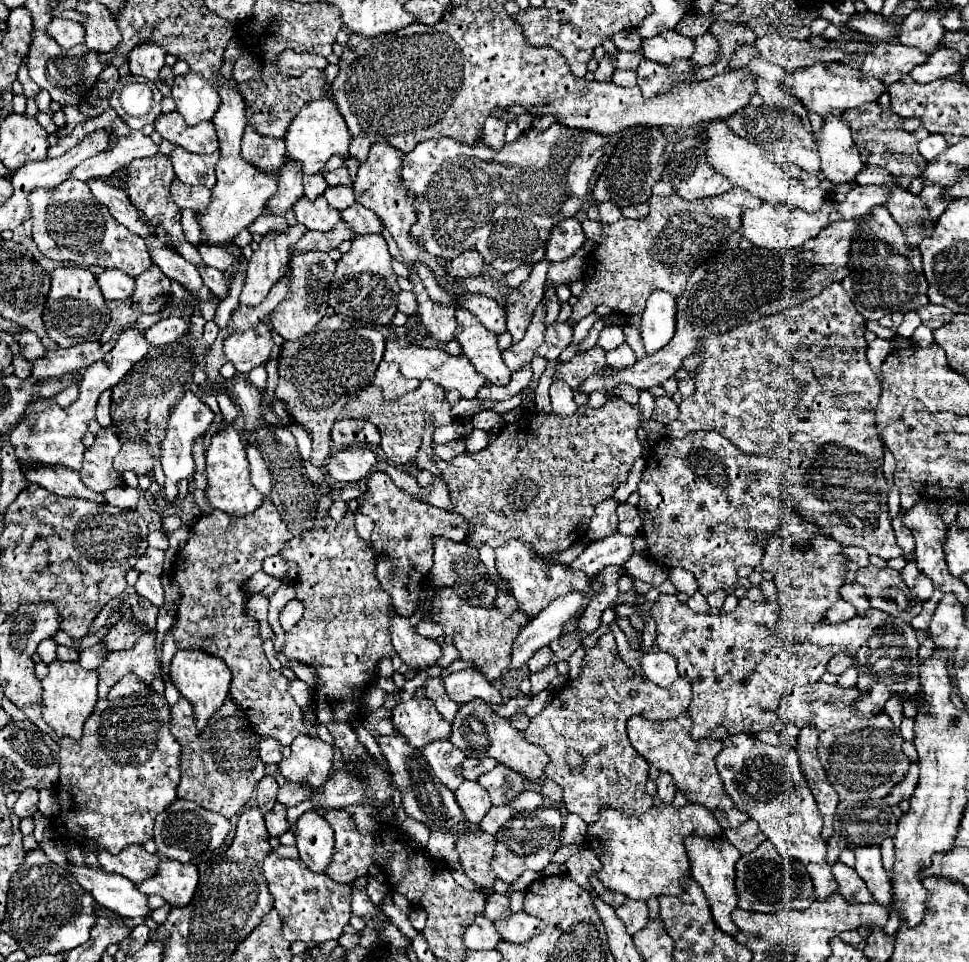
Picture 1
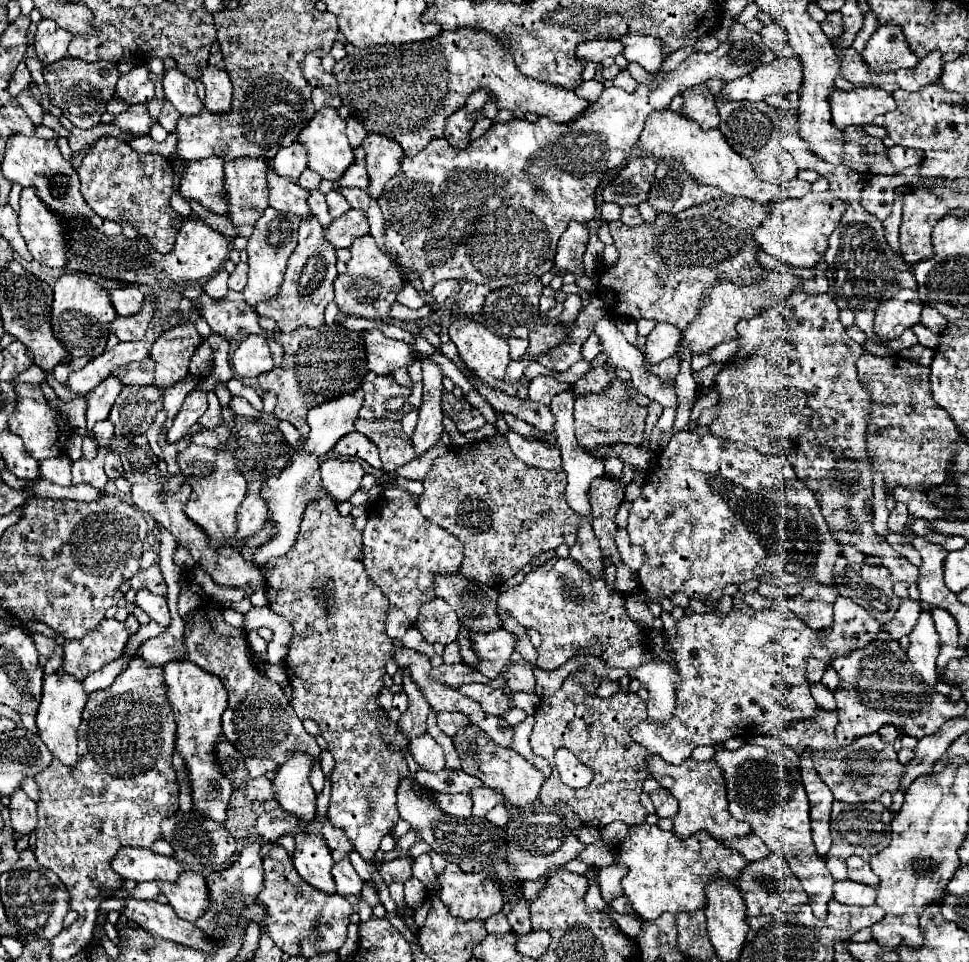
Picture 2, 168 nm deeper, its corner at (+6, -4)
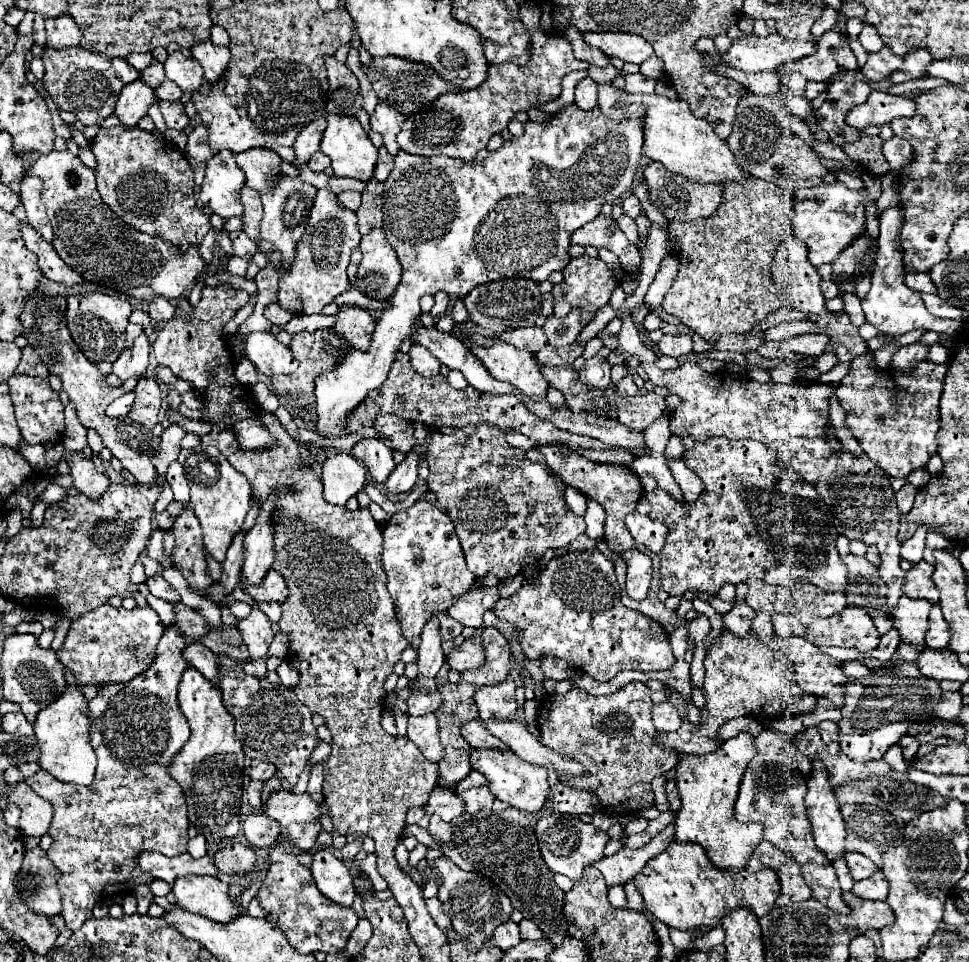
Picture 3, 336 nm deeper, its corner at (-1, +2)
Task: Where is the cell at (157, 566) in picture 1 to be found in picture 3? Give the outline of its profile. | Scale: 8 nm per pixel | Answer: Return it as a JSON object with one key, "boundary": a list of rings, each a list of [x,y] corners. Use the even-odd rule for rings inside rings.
{"boundary":[[[156,574],[156,576],[152,576],[152,578],[146,578],[146,586],[148,586],[148,590],[150,590],[156,598],[162,598],[162,600],[166,600],[166,602],[180,600],[178,592],[176,592],[160,574]]]}

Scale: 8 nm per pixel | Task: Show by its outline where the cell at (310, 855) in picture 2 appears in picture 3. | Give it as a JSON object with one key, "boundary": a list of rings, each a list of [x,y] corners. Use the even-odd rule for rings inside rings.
{"boundary":[[[320,846],[312,854],[312,866],[310,872],[316,880],[318,890],[342,906],[352,906],[352,900],[356,896],[352,876],[348,866],[338,860],[330,848]]]}

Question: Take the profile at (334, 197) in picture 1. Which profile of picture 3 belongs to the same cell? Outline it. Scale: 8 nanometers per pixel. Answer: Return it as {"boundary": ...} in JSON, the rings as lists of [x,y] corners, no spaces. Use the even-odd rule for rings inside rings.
{"boundary":[[[344,192],[344,194],[338,194],[338,200],[344,208],[348,210],[356,210],[360,206],[360,194],[358,192]]]}

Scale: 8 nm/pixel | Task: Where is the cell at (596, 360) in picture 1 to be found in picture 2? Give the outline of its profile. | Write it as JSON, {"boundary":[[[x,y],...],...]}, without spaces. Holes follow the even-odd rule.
{"boundary":[[[537,376],[531,386],[529,386],[529,398],[535,402],[541,402],[545,406],[549,406],[551,398],[555,394],[559,394],[561,390],[567,390],[571,384],[561,384],[557,382],[553,376]]]}

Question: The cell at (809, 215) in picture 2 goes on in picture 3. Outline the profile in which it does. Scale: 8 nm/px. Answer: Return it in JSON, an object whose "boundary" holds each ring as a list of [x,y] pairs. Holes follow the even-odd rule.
{"boundary":[[[864,176],[866,194],[856,194],[848,190],[842,182],[820,184],[810,190],[796,190],[796,218],[794,218],[794,238],[808,248],[808,260],[814,266],[834,262],[836,256],[848,246],[848,240],[854,240],[864,228],[864,202],[878,200],[880,196],[880,178]]]}

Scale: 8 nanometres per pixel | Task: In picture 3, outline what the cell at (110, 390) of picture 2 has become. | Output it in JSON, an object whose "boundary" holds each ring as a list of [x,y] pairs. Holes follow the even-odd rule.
{"boundary":[[[144,334],[138,336],[136,344],[120,354],[120,358],[112,364],[112,372],[124,382],[132,376],[144,376],[146,374],[146,368],[148,368],[148,354],[150,354],[150,344],[148,344],[148,338]]]}

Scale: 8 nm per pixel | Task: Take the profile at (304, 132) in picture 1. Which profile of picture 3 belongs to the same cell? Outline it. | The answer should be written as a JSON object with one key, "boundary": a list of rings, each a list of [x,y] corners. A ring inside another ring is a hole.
{"boundary":[[[328,114],[326,116],[326,130],[324,130],[322,142],[320,142],[320,152],[324,152],[332,160],[332,170],[336,176],[348,176],[348,178],[358,178],[358,180],[370,180],[372,178],[378,148],[374,148],[368,134],[360,126],[358,118]]]}

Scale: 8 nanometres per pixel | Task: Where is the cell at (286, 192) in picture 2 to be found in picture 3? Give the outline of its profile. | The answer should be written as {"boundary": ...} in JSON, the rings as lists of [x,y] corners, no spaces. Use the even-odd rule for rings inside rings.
{"boundary":[[[250,148],[248,152],[234,154],[234,158],[246,174],[246,184],[258,192],[268,192],[270,190],[268,180],[272,176],[282,174],[280,170],[282,158],[276,156],[276,152],[268,152],[266,148]]]}

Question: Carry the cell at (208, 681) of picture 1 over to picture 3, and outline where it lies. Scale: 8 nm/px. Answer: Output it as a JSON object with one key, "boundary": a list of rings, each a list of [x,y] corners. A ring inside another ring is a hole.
{"boundary":[[[192,664],[182,674],[178,702],[190,726],[190,740],[172,760],[170,774],[184,788],[190,822],[206,836],[208,850],[212,852],[220,842],[234,838],[240,830],[244,752],[234,734],[234,716],[226,710],[220,688],[206,680]]]}

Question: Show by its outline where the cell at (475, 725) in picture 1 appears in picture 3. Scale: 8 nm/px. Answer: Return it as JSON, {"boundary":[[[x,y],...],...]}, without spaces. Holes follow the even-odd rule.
{"boundary":[[[472,748],[470,764],[474,770],[482,772],[488,778],[490,792],[510,806],[524,812],[538,812],[544,806],[548,794],[548,774],[544,766],[530,764],[520,756],[512,754],[512,750],[496,750],[496,748]]]}

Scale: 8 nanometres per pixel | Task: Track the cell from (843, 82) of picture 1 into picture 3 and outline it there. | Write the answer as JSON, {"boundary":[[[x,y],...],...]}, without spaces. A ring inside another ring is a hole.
{"boundary":[[[872,90],[864,104],[858,104],[848,110],[846,124],[854,128],[866,128],[874,124],[890,124],[898,116],[914,116],[916,106],[912,98],[892,96],[888,92]]]}

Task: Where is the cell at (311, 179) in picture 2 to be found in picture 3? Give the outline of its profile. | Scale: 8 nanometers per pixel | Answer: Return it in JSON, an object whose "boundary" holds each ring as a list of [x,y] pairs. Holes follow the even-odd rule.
{"boundary":[[[316,152],[316,154],[310,158],[310,162],[308,162],[308,168],[310,168],[312,172],[324,172],[328,166],[330,166],[330,160],[328,160],[328,156],[324,156],[322,152]]]}

